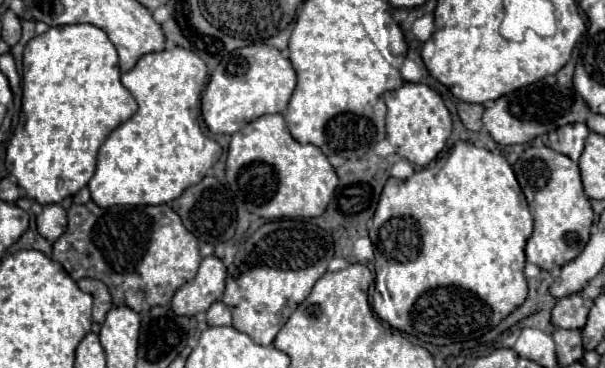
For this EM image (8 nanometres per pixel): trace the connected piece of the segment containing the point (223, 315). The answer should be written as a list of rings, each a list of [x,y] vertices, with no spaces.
[[[217,301],[207,309],[207,325],[231,325],[231,311],[227,309],[225,303]]]

